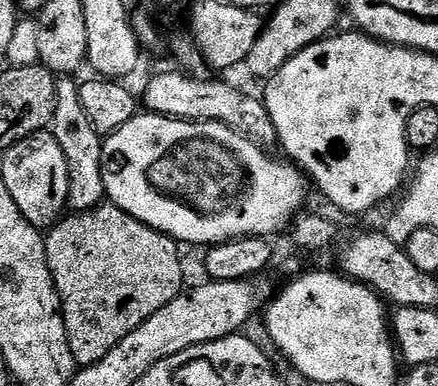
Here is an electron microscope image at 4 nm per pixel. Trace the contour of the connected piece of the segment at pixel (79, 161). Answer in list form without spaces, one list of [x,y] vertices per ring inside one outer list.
[[[72,75],[60,77],[55,86],[55,114],[51,131],[63,150],[63,158],[67,158],[67,174],[69,175],[68,207],[73,212],[86,212],[97,208],[106,199],[103,186],[103,154],[105,145],[102,133],[95,130],[91,118],[87,118],[87,110],[83,110],[81,89]]]

